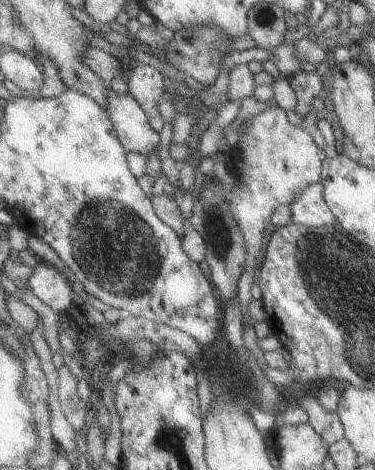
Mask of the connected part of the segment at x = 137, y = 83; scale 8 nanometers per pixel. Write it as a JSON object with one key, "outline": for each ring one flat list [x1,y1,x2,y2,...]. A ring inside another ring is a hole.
{"outline":[[137,62,128,79,129,92,142,104,150,125,157,132,162,132,164,118,158,110,160,100,165,98,165,78,160,70]]}

